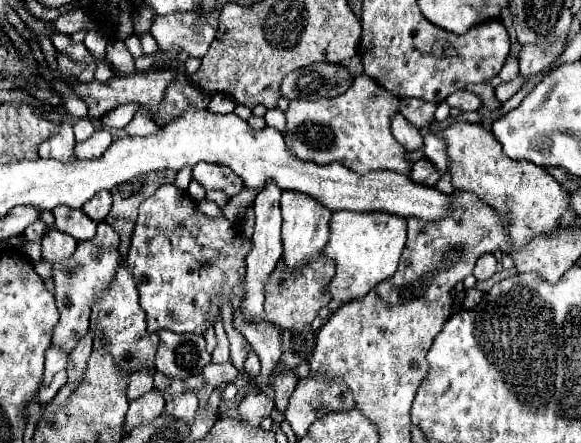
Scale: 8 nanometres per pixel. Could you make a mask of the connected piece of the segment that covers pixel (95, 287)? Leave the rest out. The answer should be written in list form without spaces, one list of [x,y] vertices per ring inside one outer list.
[[[107,222],[97,224],[97,234],[89,242],[79,242],[77,250],[71,260],[53,266],[53,280],[55,280],[55,302],[59,310],[59,322],[53,330],[53,344],[65,352],[71,352],[77,342],[89,330],[89,312],[91,304],[115,278],[115,270],[119,268],[119,234],[107,226]]]

